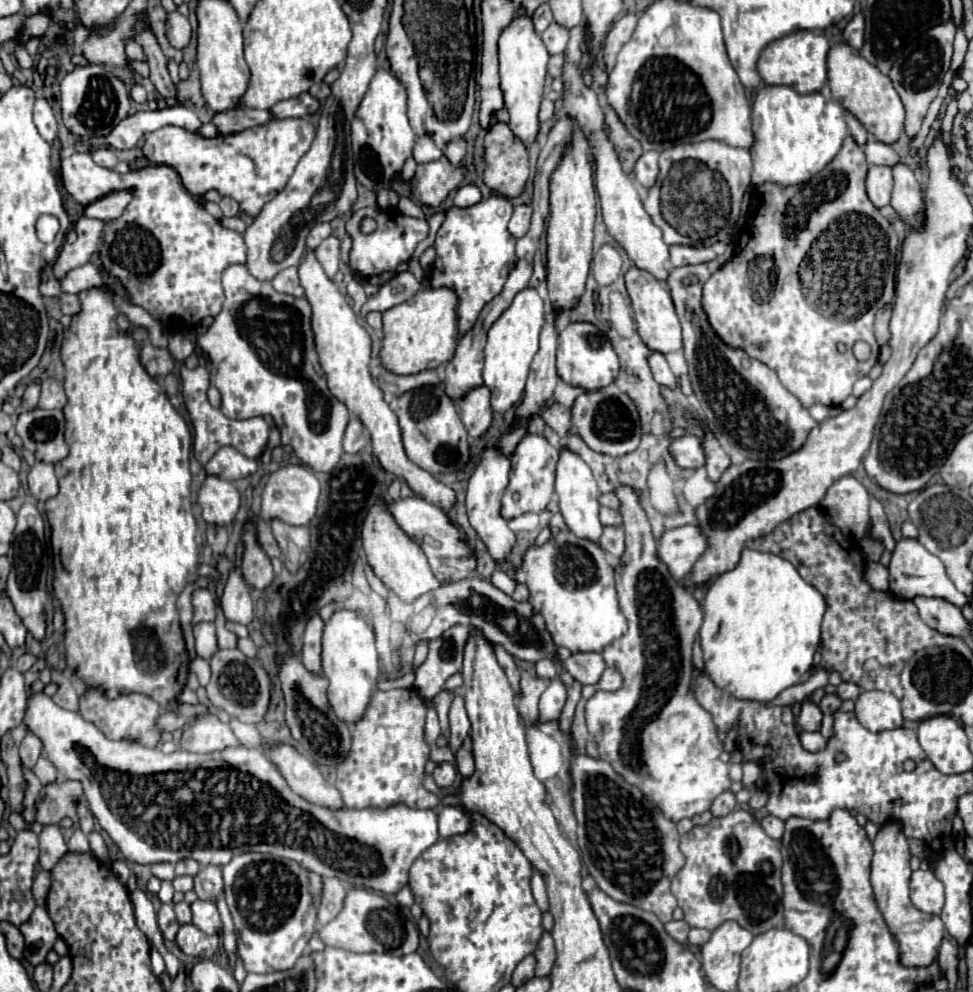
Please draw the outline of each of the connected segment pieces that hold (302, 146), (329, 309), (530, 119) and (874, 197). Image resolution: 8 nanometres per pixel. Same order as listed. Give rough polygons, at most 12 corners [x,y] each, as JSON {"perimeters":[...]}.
{"perimeters":[[[306,119],[214,139],[168,125],[148,161],[192,195],[216,189],[248,215],[310,149]],[[306,249],[298,267],[328,389],[384,471],[450,513],[456,493],[404,453],[370,377],[372,339]],[[524,7],[500,33],[500,87],[520,141],[538,135],[548,51]],[[870,167],[866,193],[876,207],[890,203],[890,167]]]}

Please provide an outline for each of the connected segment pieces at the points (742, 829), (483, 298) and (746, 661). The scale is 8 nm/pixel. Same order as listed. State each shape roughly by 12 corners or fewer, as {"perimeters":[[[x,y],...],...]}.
{"perimeters":[[[750,811],[680,839],[690,927],[782,925],[780,843]],[[510,199],[452,207],[430,285],[458,293],[458,337],[516,263]],[[746,547],[712,581],[700,645],[714,685],[768,703],[798,685],[826,601]]]}

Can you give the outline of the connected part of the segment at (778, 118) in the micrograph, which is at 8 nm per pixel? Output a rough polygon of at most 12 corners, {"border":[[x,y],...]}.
{"border":[[766,85],[752,185],[820,173],[850,135],[840,103]]}

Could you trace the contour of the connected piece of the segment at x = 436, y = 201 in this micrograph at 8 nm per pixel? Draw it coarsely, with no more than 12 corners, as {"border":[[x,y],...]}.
{"border":[[446,157],[418,165],[412,195],[438,207],[462,187],[468,167]]}

